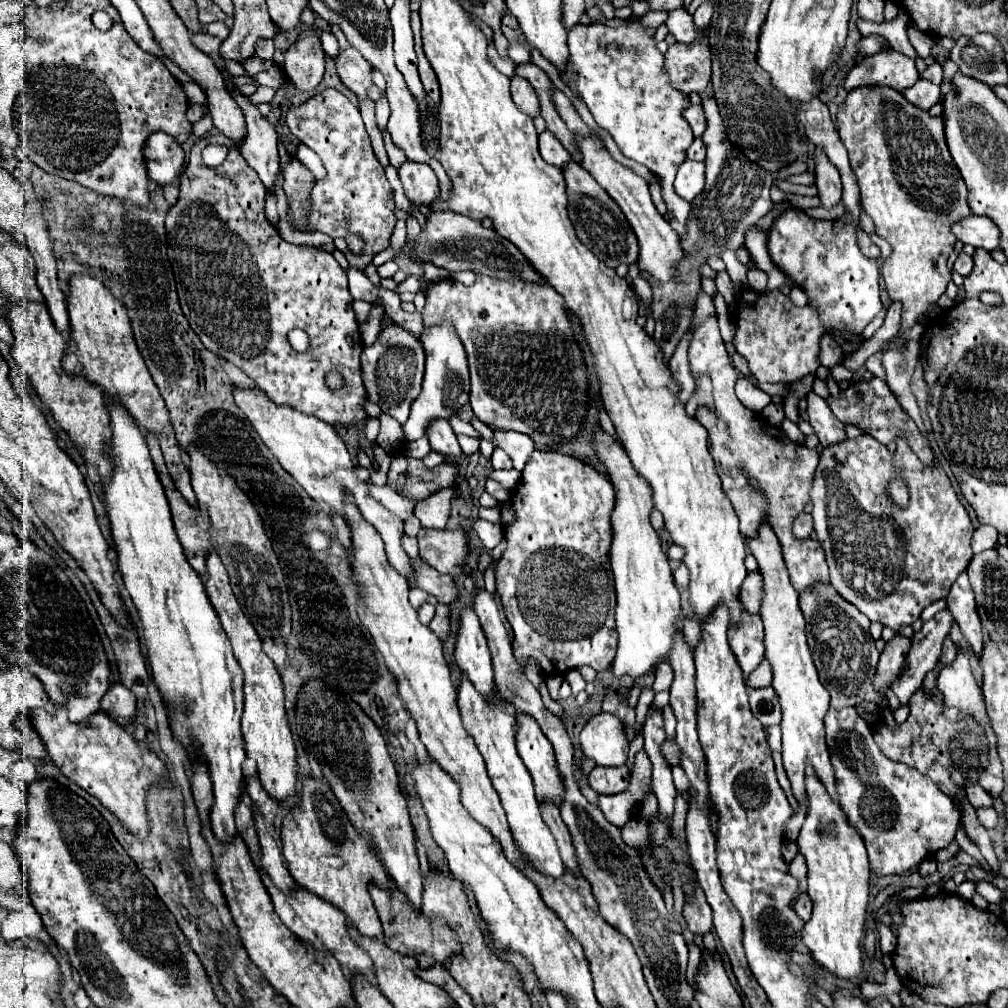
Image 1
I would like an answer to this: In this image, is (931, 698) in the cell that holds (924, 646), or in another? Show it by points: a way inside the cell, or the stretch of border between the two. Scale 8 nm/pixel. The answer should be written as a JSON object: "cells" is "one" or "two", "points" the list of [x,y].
{"cells":"two","points":[[908,704],[910,697],[922,689],[925,676],[937,665],[942,652],[943,642],[949,635]]}

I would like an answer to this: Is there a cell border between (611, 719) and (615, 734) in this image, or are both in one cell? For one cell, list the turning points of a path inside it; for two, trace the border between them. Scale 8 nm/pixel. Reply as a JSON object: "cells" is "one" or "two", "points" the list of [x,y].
{"cells":"one","points":[[608,728]]}

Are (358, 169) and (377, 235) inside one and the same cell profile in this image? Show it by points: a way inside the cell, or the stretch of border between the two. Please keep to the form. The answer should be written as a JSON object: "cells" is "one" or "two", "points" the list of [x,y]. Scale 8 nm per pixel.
{"cells":"one","points":[[365,204]]}

